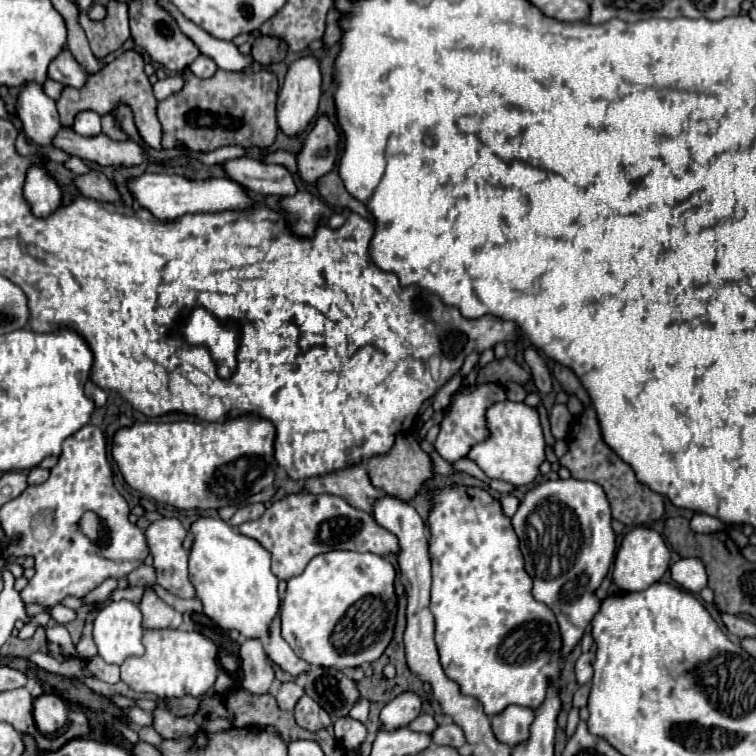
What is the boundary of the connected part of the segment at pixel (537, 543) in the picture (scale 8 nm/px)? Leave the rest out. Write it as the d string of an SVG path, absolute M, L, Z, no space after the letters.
M574 477L544 481L524 495L518 511L512 517L512 527L520 541L520 551L524 555L526 573L534 581L532 593L538 601L546 603L554 611L560 623L562 639L564 639L562 651L570 653L574 645L582 639L586 625L598 613L600 599L596 597L596 589L608 575L610 565L616 555L616 535L612 531L612 511L610 511L606 493L602 491L602 487L598 487L598 483L580 481Z

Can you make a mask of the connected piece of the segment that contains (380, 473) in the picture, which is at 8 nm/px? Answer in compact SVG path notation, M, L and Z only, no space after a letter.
M402 433L402 435L398 435L398 439L388 455L372 457L368 461L368 473L370 473L372 485L376 485L380 491L384 491L386 495L394 495L396 499L402 499L404 503L408 503L412 497L418 495L422 485L434 477L434 463L430 459L430 455L420 449L418 441L412 435Z

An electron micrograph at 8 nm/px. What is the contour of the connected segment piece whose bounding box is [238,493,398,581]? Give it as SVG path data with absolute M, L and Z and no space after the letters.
M288 495L286 499L274 501L262 517L242 523L238 531L246 537L258 539L272 553L272 571L284 581L300 575L314 555L334 549L350 549L360 553L368 551L376 555L398 553L398 539L394 533L378 527L370 513L352 507L336 495Z

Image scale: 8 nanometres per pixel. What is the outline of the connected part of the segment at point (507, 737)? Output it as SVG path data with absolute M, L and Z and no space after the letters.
M510 705L502 715L492 717L492 729L500 743L514 747L514 743L524 743L530 735L530 723L534 723L534 711L520 705Z

